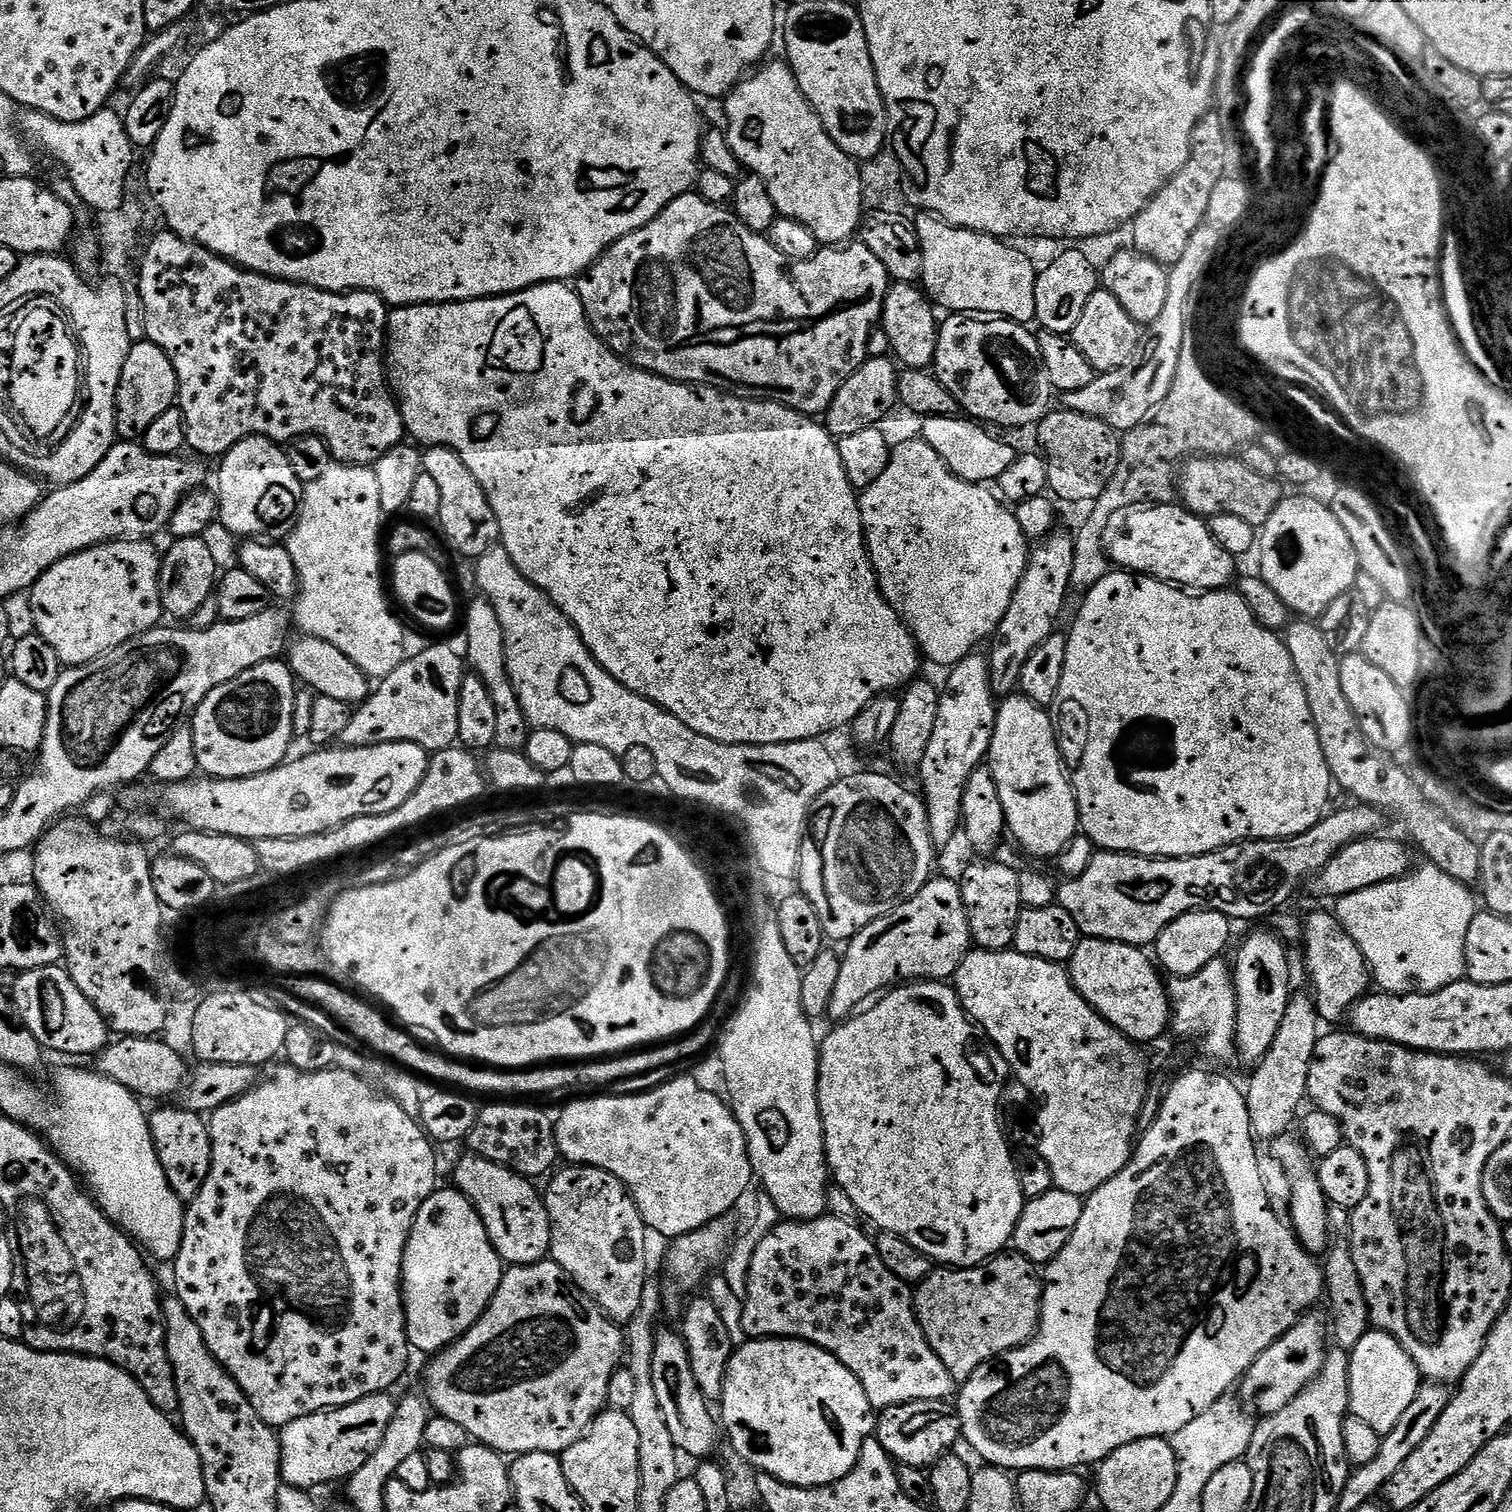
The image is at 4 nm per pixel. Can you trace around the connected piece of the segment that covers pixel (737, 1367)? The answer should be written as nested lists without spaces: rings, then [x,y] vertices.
[[[752,1338],[747,1342],[741,1343],[733,1351],[728,1363],[728,1373],[724,1376],[724,1392],[720,1395],[718,1407],[720,1407],[720,1412],[718,1408],[718,1416],[722,1421],[727,1443],[728,1440],[732,1443],[733,1450],[750,1467],[757,1468],[755,1470],[757,1473],[773,1476],[782,1482],[793,1484],[799,1488],[821,1488],[846,1478],[846,1474],[850,1474],[850,1470],[858,1462],[862,1446],[869,1443],[870,1437],[874,1432],[874,1409],[870,1406],[870,1402],[866,1398],[866,1390],[862,1390],[858,1378],[854,1378],[854,1374],[850,1374],[850,1370],[846,1370],[846,1366],[842,1366],[842,1362],[838,1362],[838,1358],[834,1358],[826,1350],[822,1350],[818,1346],[808,1344],[805,1340]]]

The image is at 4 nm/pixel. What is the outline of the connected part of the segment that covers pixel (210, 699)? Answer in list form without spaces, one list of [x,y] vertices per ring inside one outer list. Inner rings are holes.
[[[275,659],[262,662],[238,674],[238,678],[210,690],[210,694],[196,707],[190,720],[199,771],[218,780],[241,780],[247,776],[268,772],[285,763],[289,755],[288,747],[294,743],[292,727],[297,687],[291,668],[287,663]]]

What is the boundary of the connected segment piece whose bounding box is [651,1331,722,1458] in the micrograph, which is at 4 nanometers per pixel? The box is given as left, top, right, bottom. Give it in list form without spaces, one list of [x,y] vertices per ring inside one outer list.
[[[661,1331],[656,1336],[651,1369],[655,1396],[662,1406],[663,1417],[676,1449],[699,1458],[715,1457],[712,1455],[715,1454],[720,1440],[722,1444],[722,1428],[713,1409],[712,1412],[708,1409],[711,1407],[698,1386],[698,1378],[694,1378],[694,1370],[690,1366],[688,1343],[685,1342],[683,1335],[676,1333],[675,1336],[672,1332]]]

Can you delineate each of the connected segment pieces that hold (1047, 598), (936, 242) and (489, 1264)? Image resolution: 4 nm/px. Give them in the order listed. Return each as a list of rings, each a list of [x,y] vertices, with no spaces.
[[[1053,530],[1031,549],[1026,570],[1014,590],[1014,598],[1010,598],[1010,606],[991,637],[992,649],[986,652],[993,696],[1007,698],[1017,691],[1026,658],[1030,658],[1036,647],[1057,631],[1056,619],[1070,593],[1075,545],[1071,531]]]
[[[920,214],[914,220],[914,227],[922,246],[922,288],[941,309],[949,308],[947,311],[952,314],[983,314],[988,318],[1015,320],[1023,325],[1035,321],[1034,290],[1038,268],[1037,265],[1032,265],[1032,260],[1026,253],[1011,248],[1008,245],[1011,243],[1003,239],[987,236],[984,232],[971,232],[968,228],[956,228],[931,214]]]
[[[455,1187],[443,1188],[424,1200],[412,1221],[402,1269],[408,1343],[427,1354],[447,1348],[479,1322],[506,1271],[476,1207]]]

